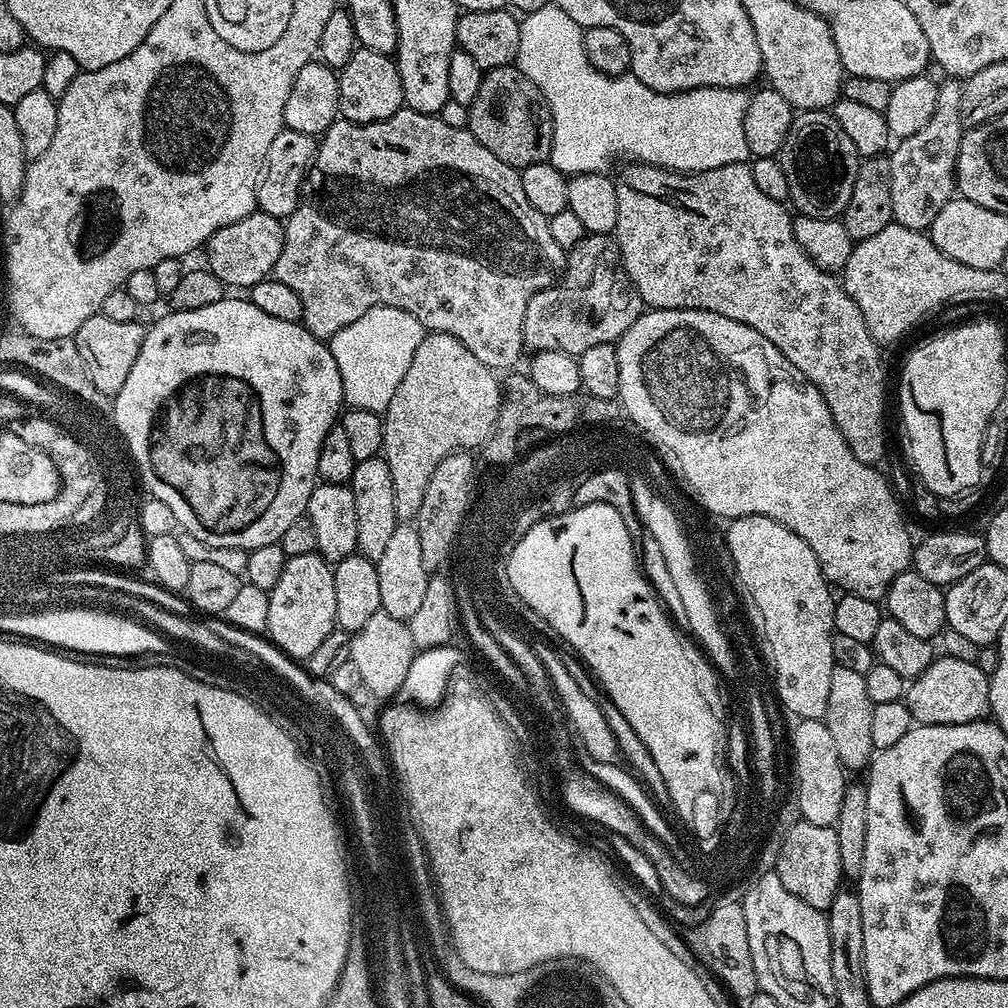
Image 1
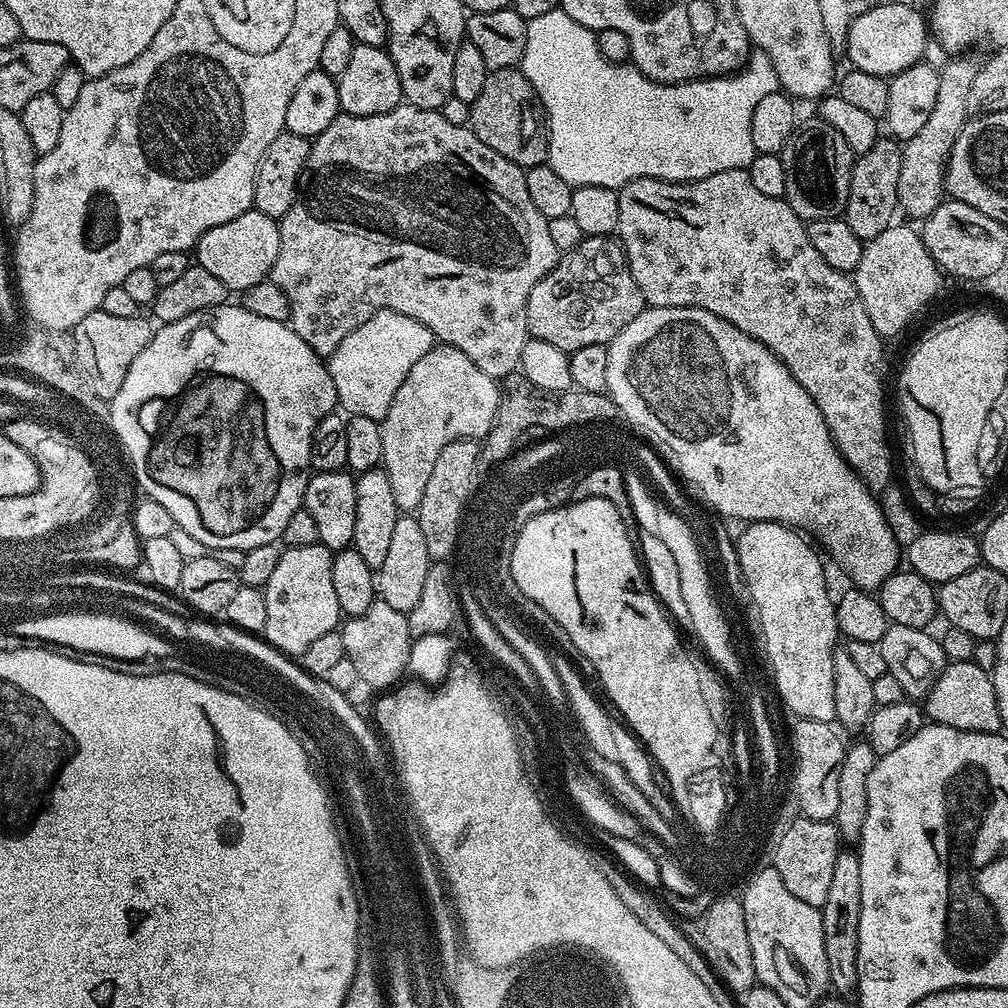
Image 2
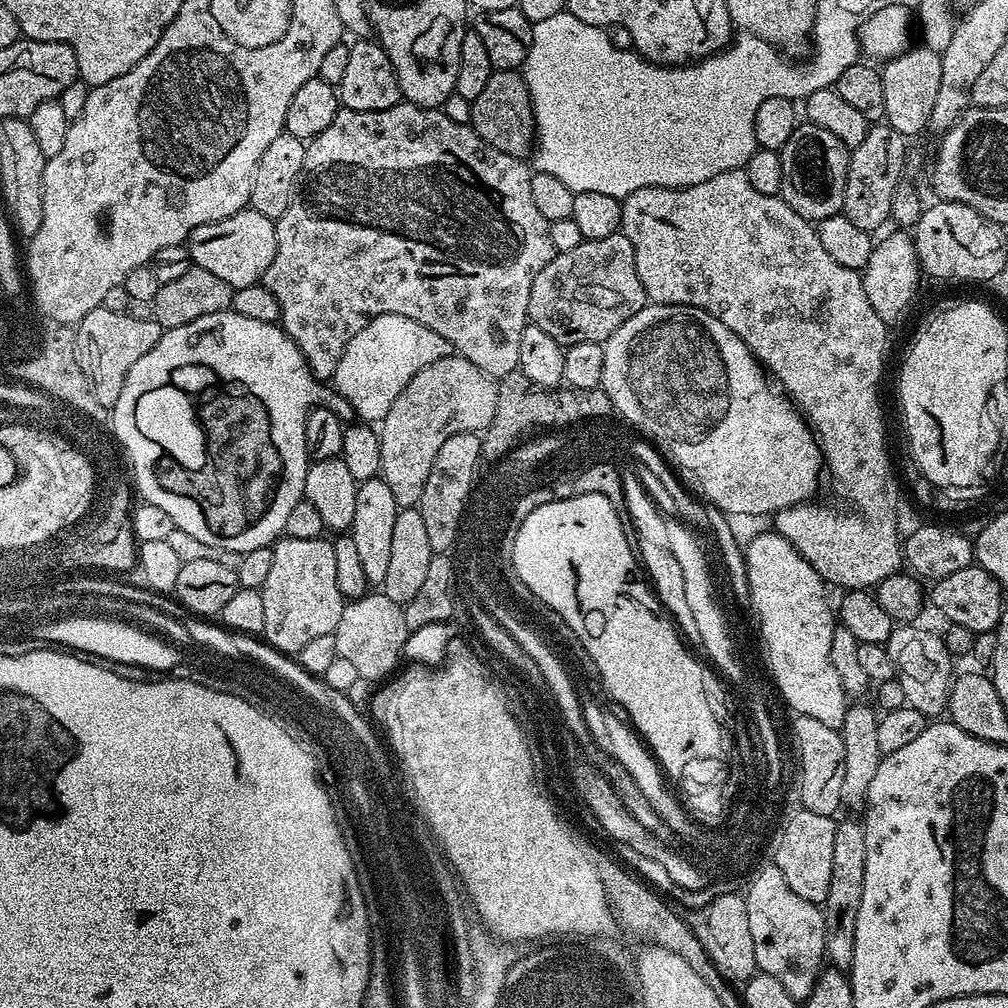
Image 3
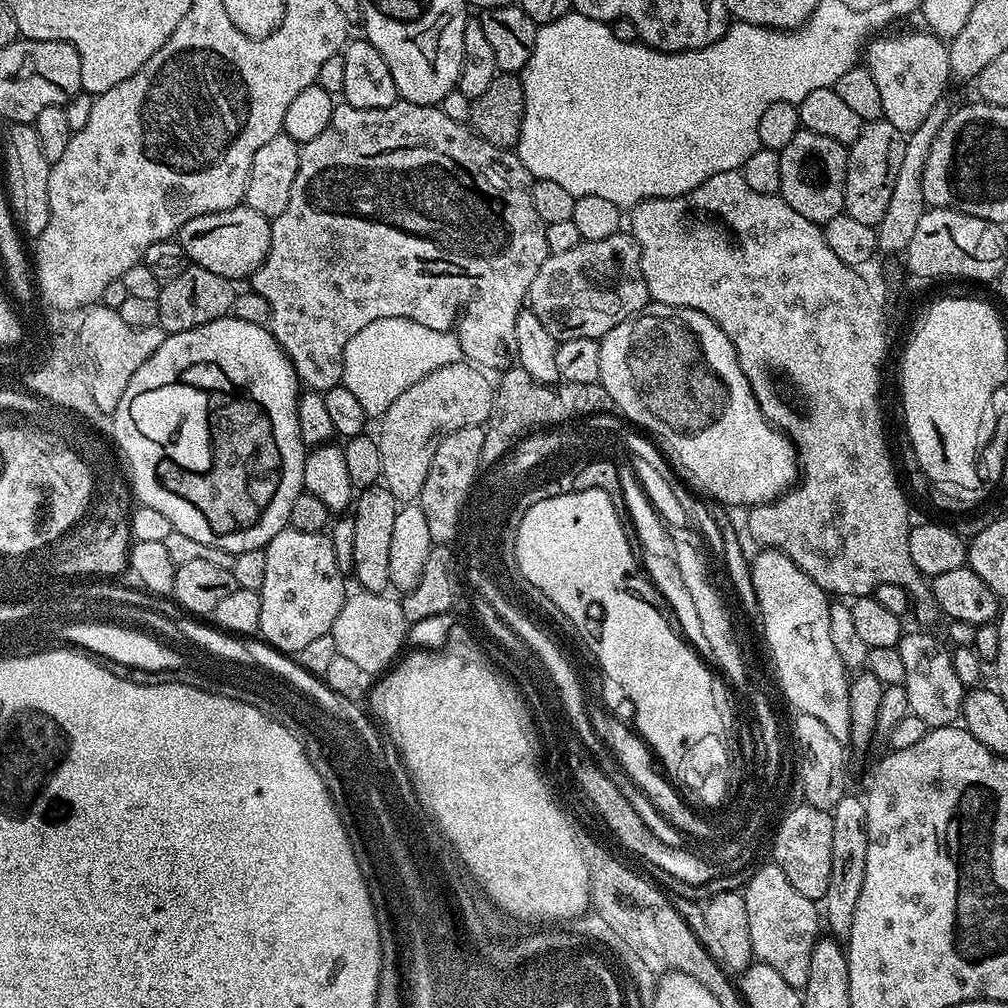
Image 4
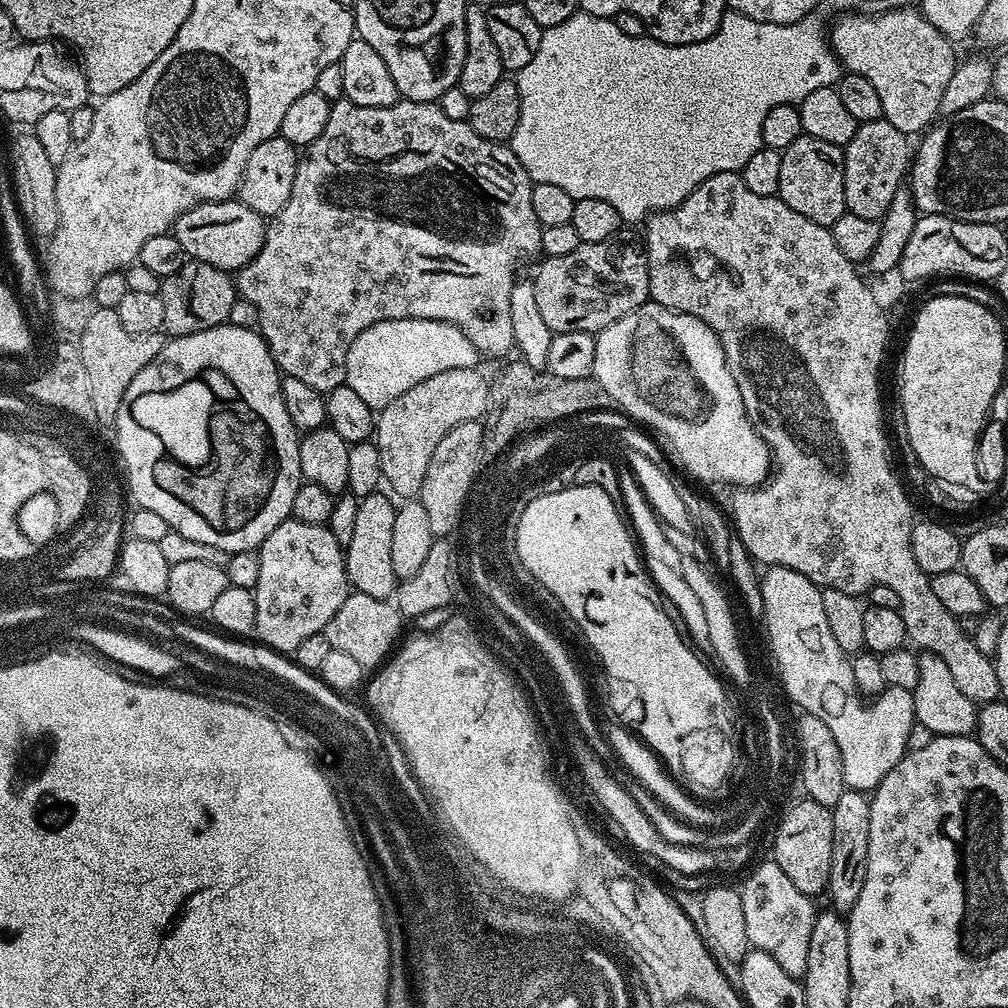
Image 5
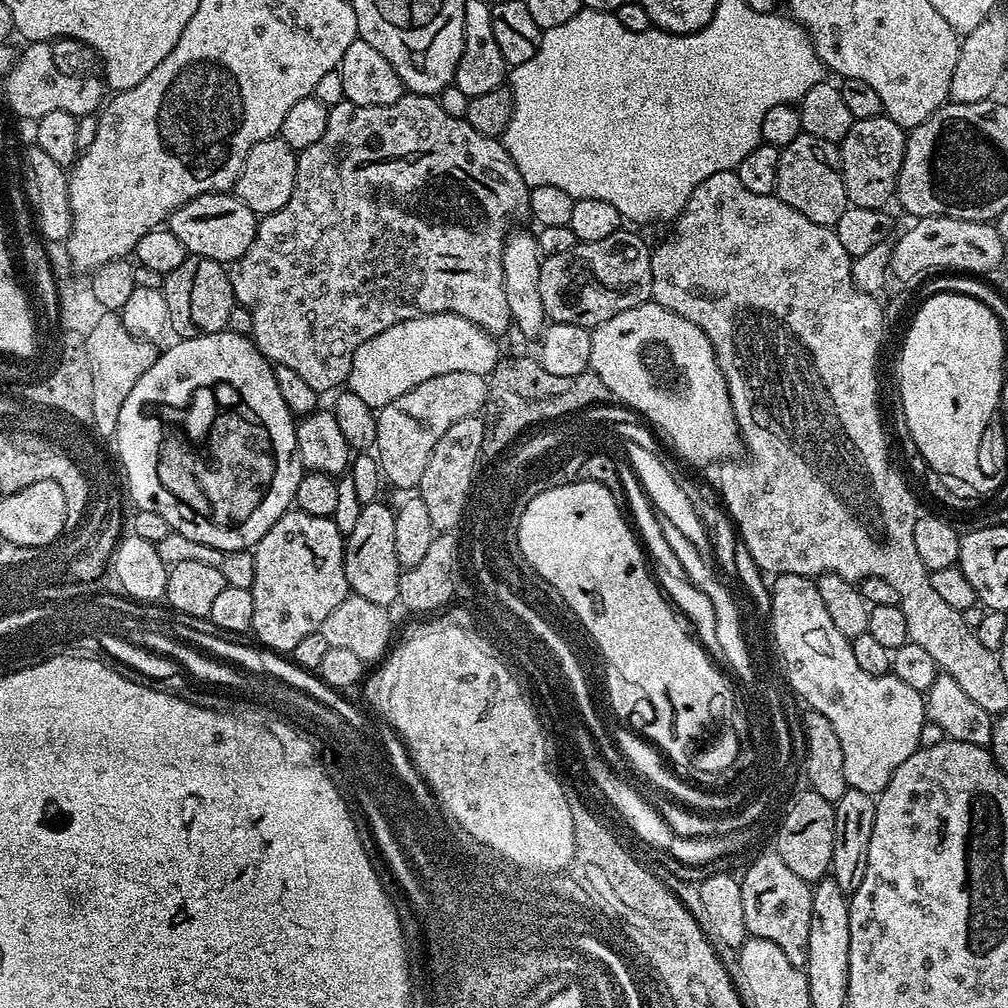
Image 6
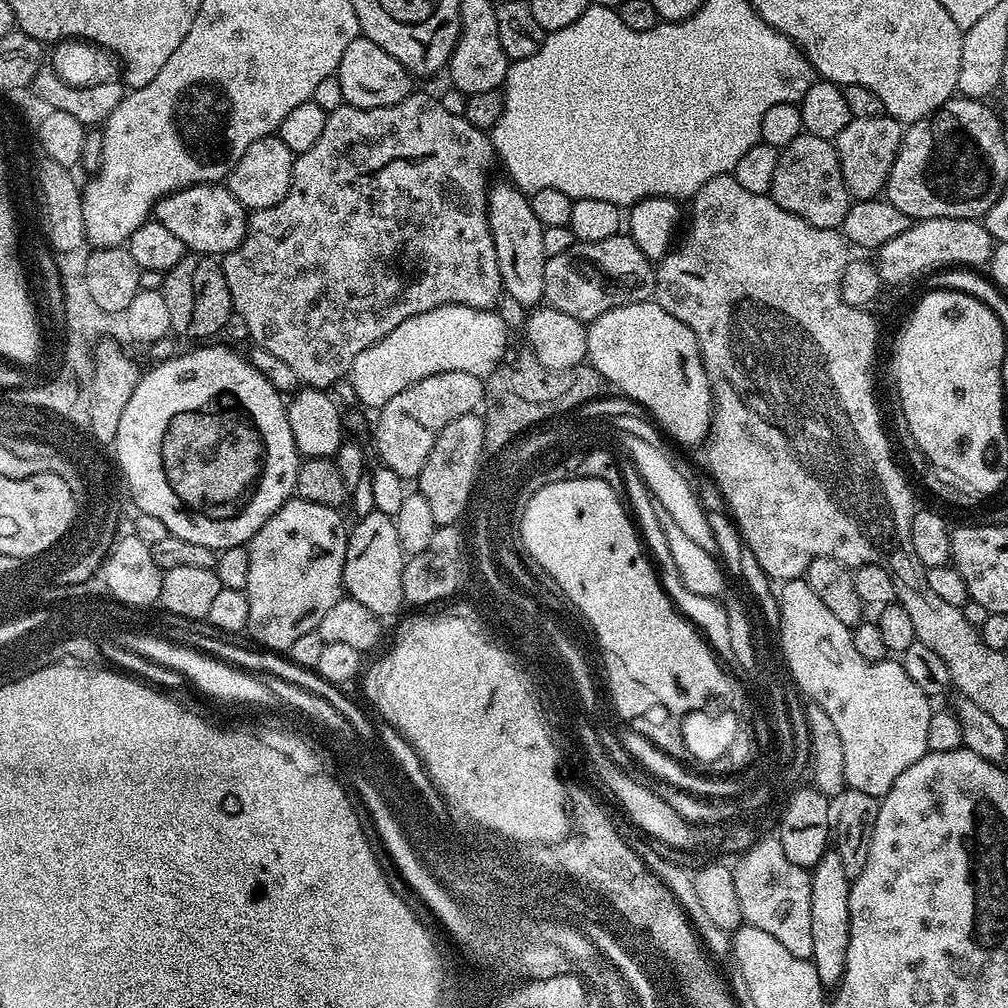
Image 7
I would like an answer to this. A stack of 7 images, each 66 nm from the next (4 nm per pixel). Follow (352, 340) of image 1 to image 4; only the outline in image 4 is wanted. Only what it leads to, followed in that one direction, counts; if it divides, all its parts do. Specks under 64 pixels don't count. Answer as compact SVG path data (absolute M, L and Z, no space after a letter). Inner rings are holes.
M378 318L378 322L370 322L370 326L362 326L362 330L358 330L358 334L354 334L354 338L350 338L350 342L346 342L342 388L345 388L345 390L356 399L357 406L360 407L366 415L380 418L383 417L386 410L390 410L390 402L394 402L394 398L398 398L398 394L404 393L405 390L410 390L410 386L414 386L414 382L422 382L422 378L426 378L426 374L430 374L434 370L442 370L442 366L459 364L463 360L464 351L453 332L447 332L446 330L430 330L430 326L422 326L422 322L414 322L406 318Z

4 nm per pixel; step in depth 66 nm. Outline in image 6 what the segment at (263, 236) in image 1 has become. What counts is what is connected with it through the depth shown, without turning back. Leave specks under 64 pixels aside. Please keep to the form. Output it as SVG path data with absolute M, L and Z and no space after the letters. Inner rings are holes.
M227 192L202 194L174 210L166 221L166 226L186 246L188 253L202 258L216 260L225 266L242 258L250 250L250 242L256 237L258 217L236 197Z

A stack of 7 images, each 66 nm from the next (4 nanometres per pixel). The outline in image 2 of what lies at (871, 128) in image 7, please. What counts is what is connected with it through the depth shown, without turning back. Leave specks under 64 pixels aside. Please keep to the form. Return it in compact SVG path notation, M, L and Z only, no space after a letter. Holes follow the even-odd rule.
M881 138L870 150L859 153L852 161L850 194L842 213L842 219L859 240L878 238L898 216L898 170L900 169L901 145L892 138Z

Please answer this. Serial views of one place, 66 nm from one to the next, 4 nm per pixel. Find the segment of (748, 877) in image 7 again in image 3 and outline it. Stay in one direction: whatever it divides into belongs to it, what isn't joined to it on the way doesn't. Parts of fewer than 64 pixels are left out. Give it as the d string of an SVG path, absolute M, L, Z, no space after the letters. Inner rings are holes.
M775 862L765 863L751 873L748 892L743 893L750 935L754 941L757 969L770 978L778 978L798 1002L808 999L826 964L824 955L824 913L821 905L806 902L786 886L786 877Z

